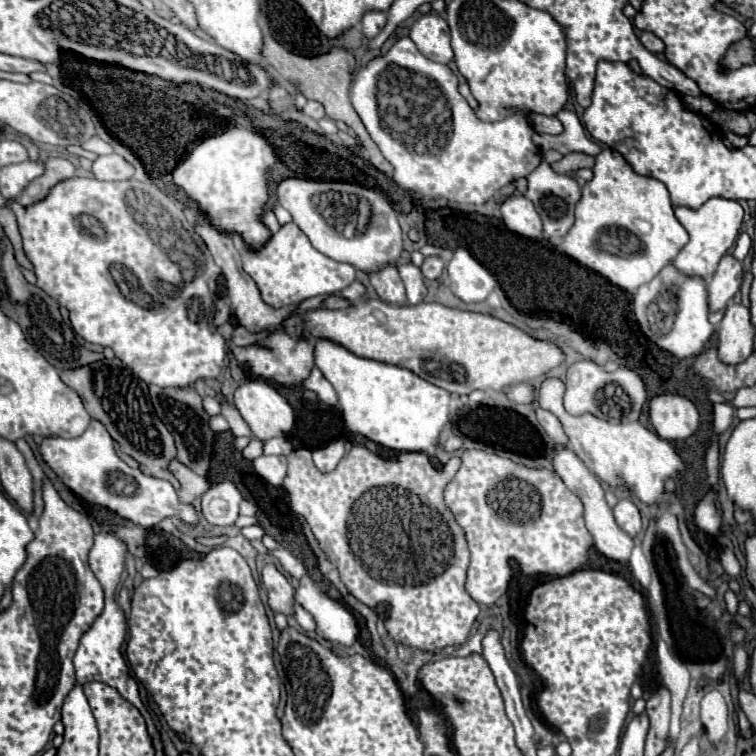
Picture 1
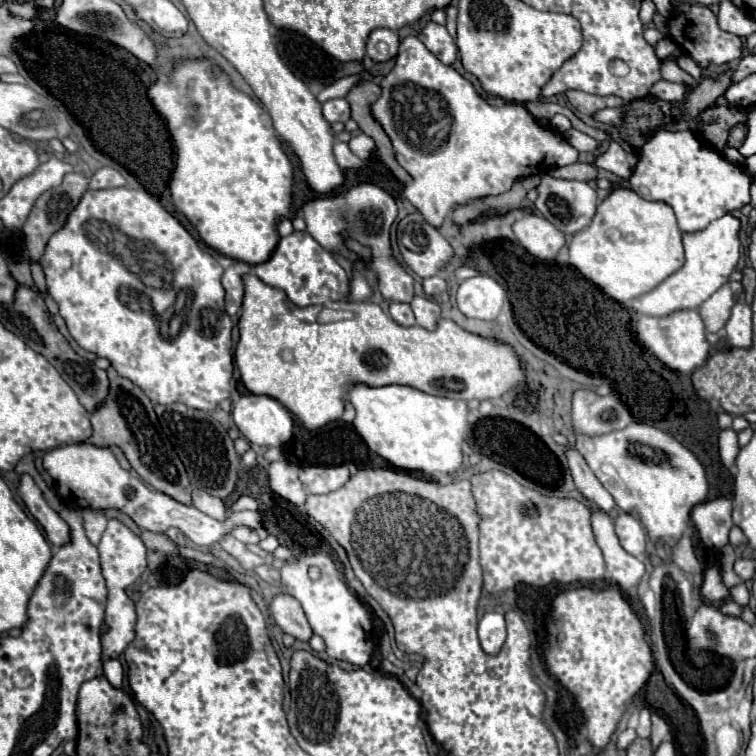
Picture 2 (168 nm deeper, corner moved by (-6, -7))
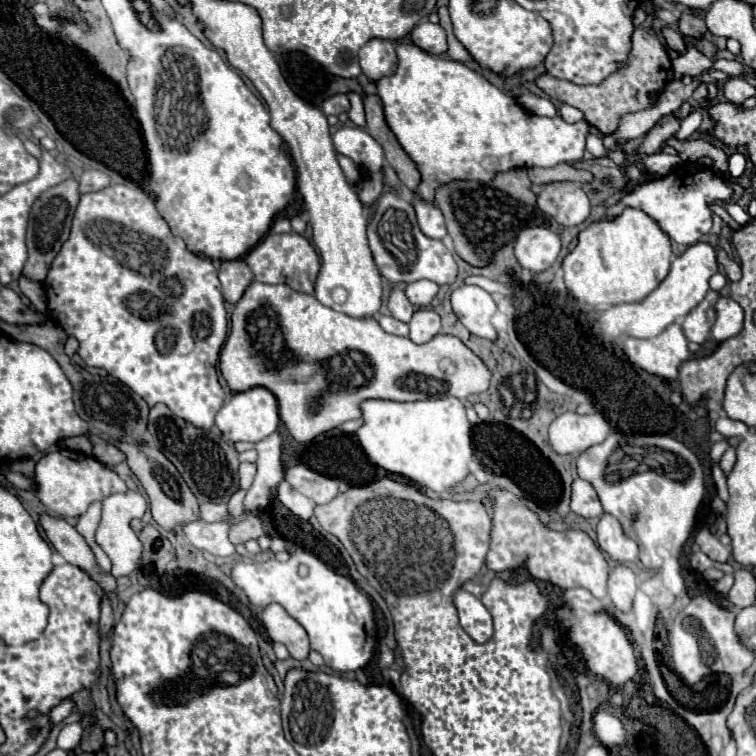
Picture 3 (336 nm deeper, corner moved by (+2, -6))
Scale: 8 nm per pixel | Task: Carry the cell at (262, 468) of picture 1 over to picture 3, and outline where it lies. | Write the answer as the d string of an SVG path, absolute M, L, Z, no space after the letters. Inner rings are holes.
M282 480L278 484L278 500L292 512L296 514L298 518L302 520L308 520L312 516L312 510L314 510L314 502L310 498L306 498L304 494L292 490L292 486L288 486L286 480Z

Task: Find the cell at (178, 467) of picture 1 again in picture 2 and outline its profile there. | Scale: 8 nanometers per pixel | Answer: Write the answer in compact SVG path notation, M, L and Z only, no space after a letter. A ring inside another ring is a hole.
M196 489L196 491L192 493L192 503L194 503L202 513L206 513L206 515L218 519L218 521L224 521L224 519L226 519L226 505L224 505L224 501L208 495L206 491Z

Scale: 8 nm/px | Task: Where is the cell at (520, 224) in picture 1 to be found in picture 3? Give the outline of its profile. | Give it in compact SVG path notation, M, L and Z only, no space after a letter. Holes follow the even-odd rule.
M530 226L520 230L514 242L514 254L522 268L538 274L554 264L560 254L560 236L546 226Z

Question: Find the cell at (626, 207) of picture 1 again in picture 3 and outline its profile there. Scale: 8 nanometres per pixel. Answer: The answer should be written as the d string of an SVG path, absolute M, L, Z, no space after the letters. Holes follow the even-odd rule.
M624 208L612 220L596 220L578 232L578 242L562 260L568 292L582 304L614 306L646 298L668 274L672 246L668 234L642 210Z

